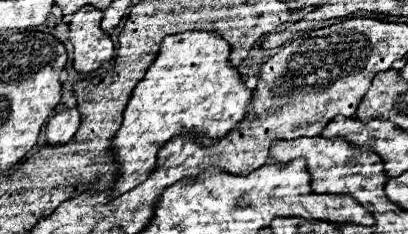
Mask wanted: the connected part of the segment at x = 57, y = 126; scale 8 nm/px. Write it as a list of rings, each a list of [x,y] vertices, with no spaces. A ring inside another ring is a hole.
[[[78,107],[58,111],[54,117],[50,117],[50,121],[46,125],[46,139],[48,139],[48,143],[50,145],[68,143],[74,137],[78,125],[80,125],[80,111],[78,111]]]

